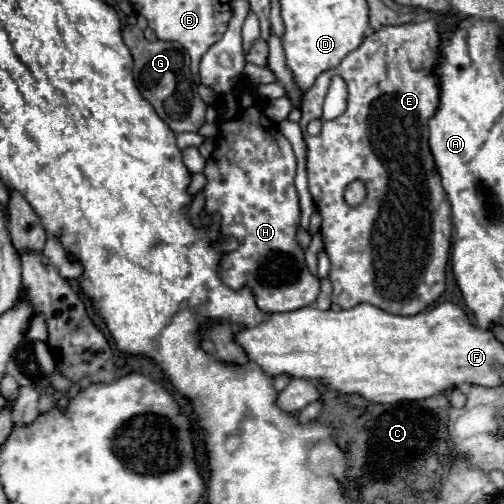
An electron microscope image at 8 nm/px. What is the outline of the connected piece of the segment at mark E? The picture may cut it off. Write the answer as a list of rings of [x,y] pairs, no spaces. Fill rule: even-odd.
[[[432,18],[402,26],[382,26],[366,36],[360,48],[350,52],[336,68],[322,72],[302,98],[300,128],[308,146],[308,188],[322,216],[320,232],[326,244],[324,250],[332,262],[332,302],[340,308],[352,308],[368,302],[390,314],[414,316],[430,308],[444,292],[444,270],[450,258],[452,216],[450,202],[438,180],[428,148],[428,120],[438,108],[438,86],[436,78],[432,76],[432,70],[440,60],[440,38],[436,30],[438,22],[440,20]],[[332,76],[344,78],[348,86],[348,108],[342,116],[324,120],[318,136],[310,136],[306,134],[306,124],[322,116],[322,104]],[[352,180],[362,180],[368,188],[366,200],[356,208],[350,208],[344,202],[344,188]]]

